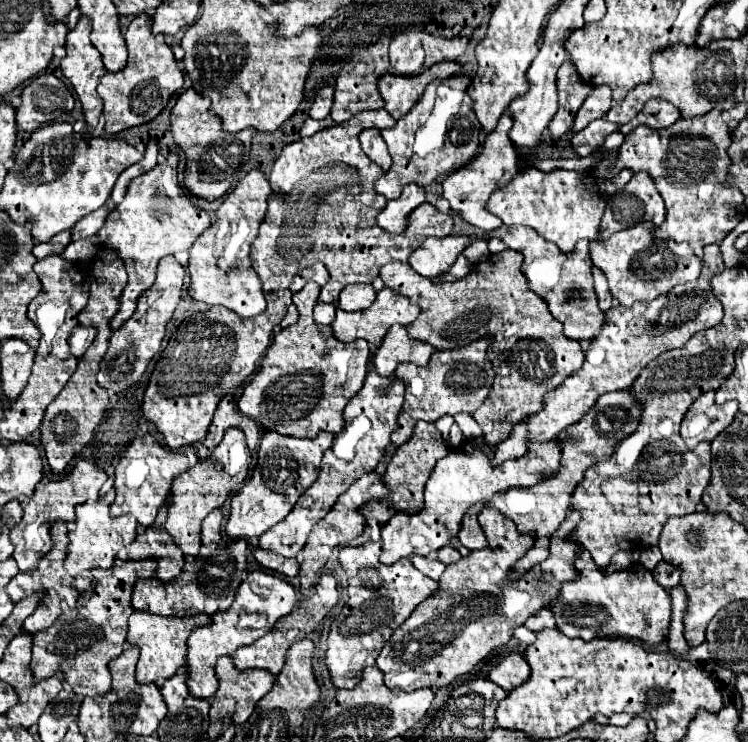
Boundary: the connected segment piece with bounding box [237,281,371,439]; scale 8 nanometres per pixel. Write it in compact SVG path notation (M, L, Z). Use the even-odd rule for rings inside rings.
M309 281L299 293L292 296L293 305L297 305L299 321L275 335L273 345L261 361L261 369L255 373L237 401L239 411L261 423L265 429L301 439L315 439L319 431L339 433L343 429L343 409L363 387L367 361L371 355L367 341L357 339L353 343L343 343L333 335L331 327L317 325L313 321L319 289L321 287L315 281ZM309 373L321 375L321 383L305 381Z

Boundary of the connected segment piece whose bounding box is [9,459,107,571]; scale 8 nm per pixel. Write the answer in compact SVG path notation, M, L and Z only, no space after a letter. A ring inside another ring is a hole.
M79 459L77 465L61 481L57 481L57 479L51 479L47 483L41 481L35 487L35 493L21 501L23 519L13 527L13 531L9 535L15 545L13 557L17 559L17 565L21 571L35 569L35 561L41 559L47 551L51 551L49 527L55 521L73 521L75 519L75 505L85 503L87 499L97 499L105 479L107 479L107 475L95 463L91 463L89 459Z

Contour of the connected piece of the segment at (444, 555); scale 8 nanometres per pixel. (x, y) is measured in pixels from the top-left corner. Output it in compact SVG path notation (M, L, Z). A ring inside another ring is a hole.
M447 545L447 547L443 547L443 551L439 551L437 559L439 559L439 561L443 561L445 565L451 565L451 563L457 563L457 561L461 559L461 553L459 553L455 547Z

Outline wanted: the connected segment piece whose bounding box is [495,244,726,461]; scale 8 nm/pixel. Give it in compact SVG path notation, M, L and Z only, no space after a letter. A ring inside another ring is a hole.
M716 244L705 246L703 260L704 265L712 269L712 273L709 269L703 269L701 277L693 285L683 287L679 295L673 297L663 295L651 303L635 303L631 307L613 305L605 313L603 331L595 337L595 341L591 341L589 349L585 351L583 367L575 371L571 377L567 377L555 391L551 391L551 395L547 395L543 411L515 425L511 435L497 445L495 453L503 453L503 461L517 459L525 455L527 439L531 441L555 439L563 429L577 423L595 405L599 395L615 389L629 389L639 377L641 369L649 361L653 361L659 353L683 347L695 333L721 323L723 305L711 293L711 277L726 268L720 247Z

